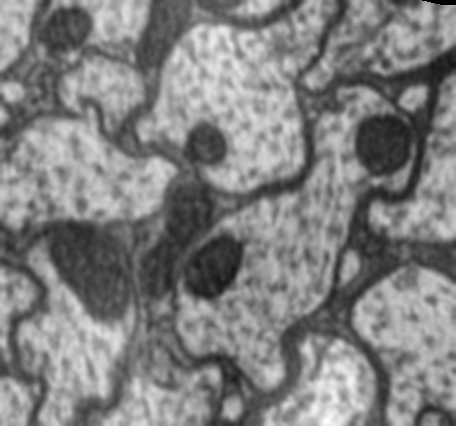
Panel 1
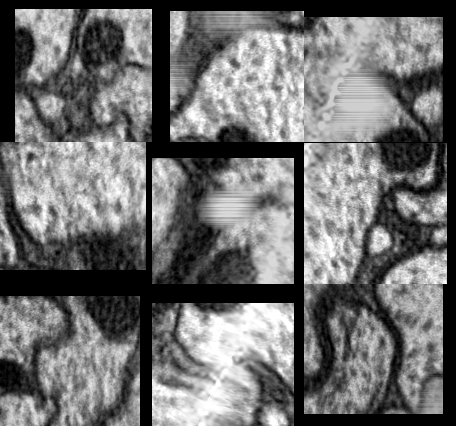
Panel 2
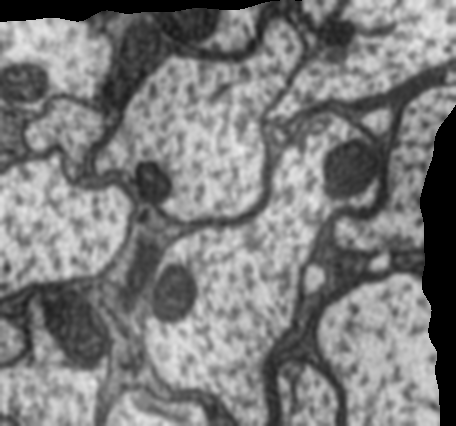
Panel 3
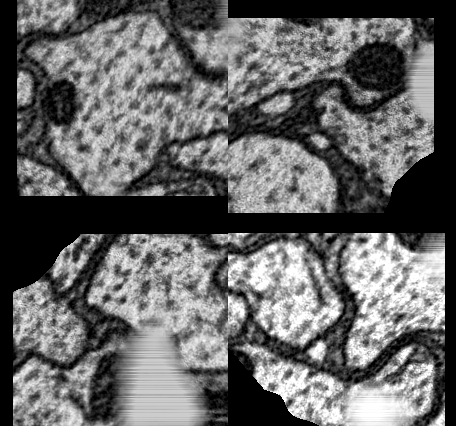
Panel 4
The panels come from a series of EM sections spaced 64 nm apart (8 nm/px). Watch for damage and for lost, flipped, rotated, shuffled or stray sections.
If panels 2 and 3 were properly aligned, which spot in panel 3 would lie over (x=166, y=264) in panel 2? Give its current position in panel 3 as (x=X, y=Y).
(x=122, y=272)

